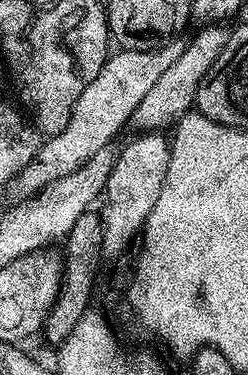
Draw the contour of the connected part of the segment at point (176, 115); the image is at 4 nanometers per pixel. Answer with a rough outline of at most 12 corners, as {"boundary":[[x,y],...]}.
{"boundary":[[203,26],[160,73],[132,123],[139,132],[173,128],[191,114],[212,61],[230,40]]}

